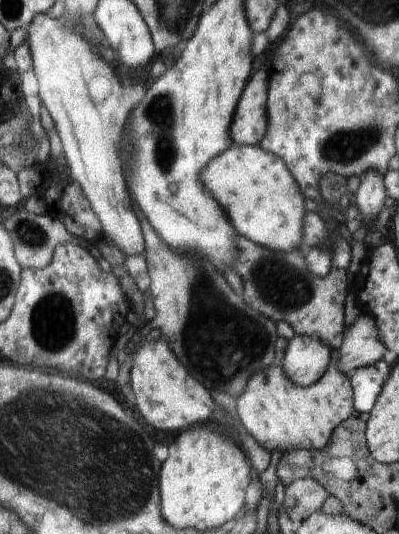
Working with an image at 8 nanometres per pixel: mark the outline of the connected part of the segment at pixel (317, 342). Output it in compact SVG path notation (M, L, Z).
M294 336L288 340L280 365L298 387L310 387L324 377L333 357L328 343L316 337Z

